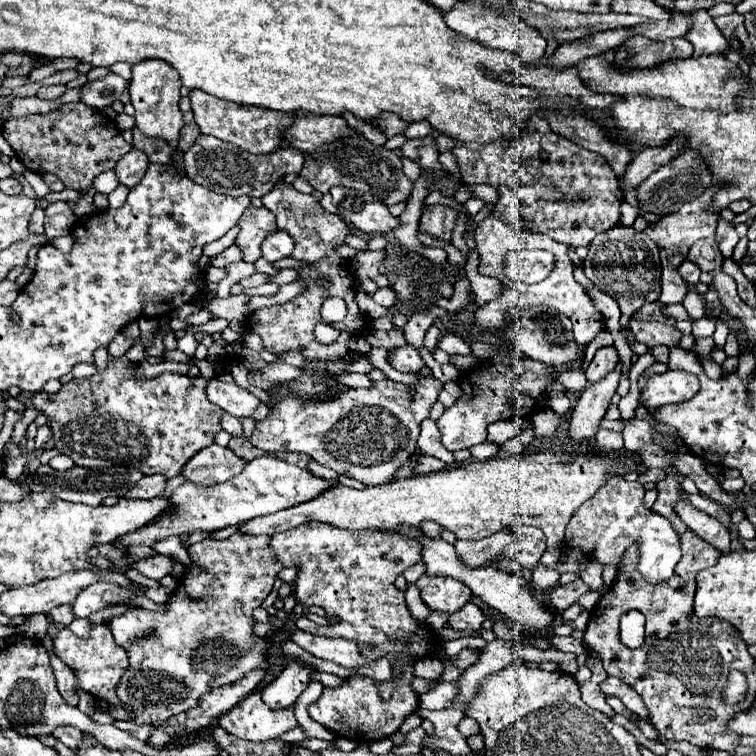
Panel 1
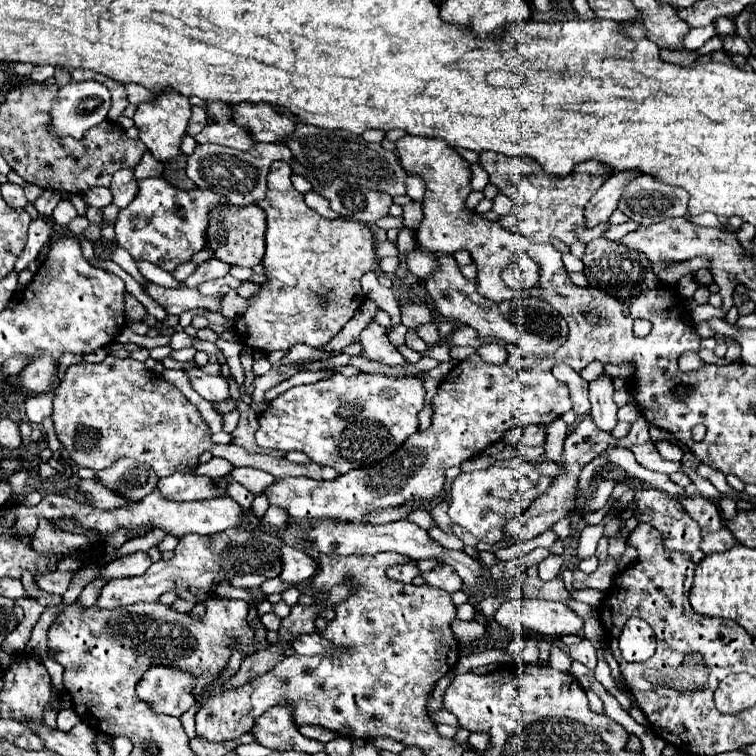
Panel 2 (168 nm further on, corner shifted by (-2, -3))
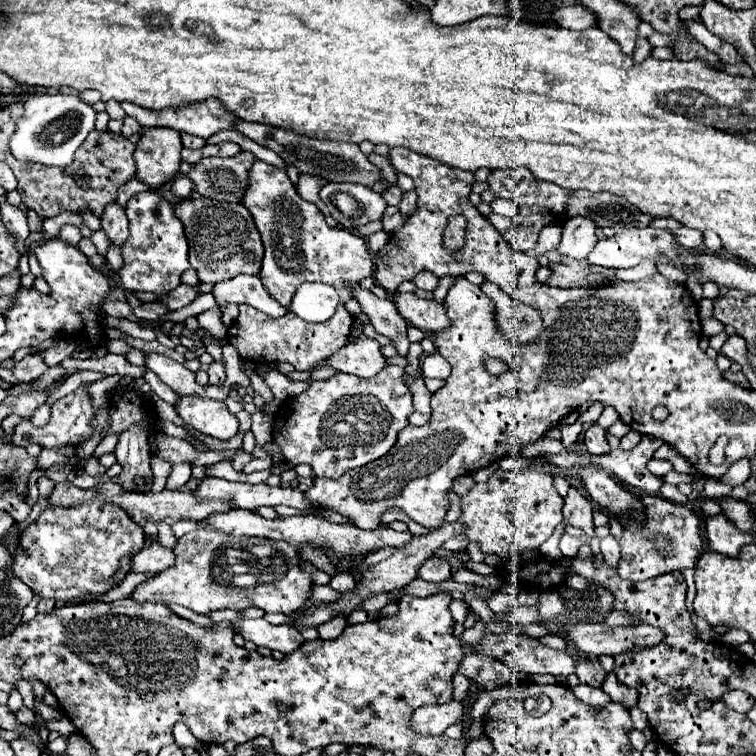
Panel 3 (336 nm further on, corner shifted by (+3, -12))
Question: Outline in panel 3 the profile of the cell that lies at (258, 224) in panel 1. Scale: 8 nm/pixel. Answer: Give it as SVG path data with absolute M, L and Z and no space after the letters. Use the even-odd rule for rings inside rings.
M188 198L174 206L174 214L184 226L186 238L190 242L188 258L190 266L196 270L200 282L222 282L230 280L238 274L258 274L262 266L264 246L260 240L260 232L254 224L252 214L244 204L218 202L212 198Z

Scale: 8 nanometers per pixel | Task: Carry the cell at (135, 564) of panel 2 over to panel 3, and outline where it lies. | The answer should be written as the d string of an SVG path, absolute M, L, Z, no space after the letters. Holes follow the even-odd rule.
M154 542L152 546L142 548L140 554L132 560L134 572L164 572L174 564L174 552L170 548L164 548L162 544Z

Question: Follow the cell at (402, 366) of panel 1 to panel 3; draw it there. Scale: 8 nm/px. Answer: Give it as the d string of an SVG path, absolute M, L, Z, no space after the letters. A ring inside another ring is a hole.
M360 336L354 342L342 346L338 352L334 352L328 358L328 366L334 368L336 372L354 374L360 378L372 378L386 364L384 364L384 356L380 354L378 342Z

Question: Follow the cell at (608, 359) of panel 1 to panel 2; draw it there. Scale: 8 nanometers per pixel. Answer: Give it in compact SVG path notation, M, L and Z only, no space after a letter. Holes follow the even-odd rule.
M601 373L599 379L589 383L589 401L591 401L591 415L603 431L611 431L617 425L617 405L613 401L613 381Z

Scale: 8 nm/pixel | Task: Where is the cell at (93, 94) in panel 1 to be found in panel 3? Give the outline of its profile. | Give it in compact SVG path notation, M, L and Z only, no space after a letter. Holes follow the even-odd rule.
M38 94L30 96L24 102L24 114L16 122L16 132L10 138L10 152L16 160L26 162L26 164L42 164L42 166L66 166L74 160L74 152L82 146L86 140L88 132L94 130L94 120L96 112L92 110L90 104L82 102L78 96L64 96L64 94Z

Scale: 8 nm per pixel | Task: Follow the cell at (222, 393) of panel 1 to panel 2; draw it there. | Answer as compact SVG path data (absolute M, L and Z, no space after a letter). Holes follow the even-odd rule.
M189 369L187 371L193 389L207 401L211 403L223 403L225 399L229 399L229 387L227 381L221 375L205 375L201 369Z

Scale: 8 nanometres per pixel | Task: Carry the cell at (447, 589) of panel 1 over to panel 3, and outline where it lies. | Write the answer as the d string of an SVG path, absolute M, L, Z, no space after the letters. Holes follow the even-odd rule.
M430 556L418 570L418 576L426 582L444 582L450 578L450 562L446 558Z

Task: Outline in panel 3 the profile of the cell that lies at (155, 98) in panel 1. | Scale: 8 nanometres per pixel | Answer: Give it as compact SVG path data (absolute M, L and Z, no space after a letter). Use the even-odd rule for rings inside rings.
M144 128L142 140L136 144L136 180L158 190L180 170L180 134L172 128Z

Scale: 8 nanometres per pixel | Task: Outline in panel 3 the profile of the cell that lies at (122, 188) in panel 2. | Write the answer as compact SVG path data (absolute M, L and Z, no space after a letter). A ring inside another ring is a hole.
M116 202L108 204L106 212L102 214L102 230L106 232L108 242L118 248L128 240L128 218L124 208L120 208Z

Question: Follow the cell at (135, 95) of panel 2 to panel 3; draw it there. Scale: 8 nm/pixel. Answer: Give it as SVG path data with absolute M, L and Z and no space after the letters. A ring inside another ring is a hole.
M204 100L198 104L188 104L186 108L164 108L158 112L136 106L132 102L122 102L122 108L126 116L136 118L142 128L164 126L200 138L210 138L220 130L232 130L236 120L222 108L222 104L218 104L218 100Z

